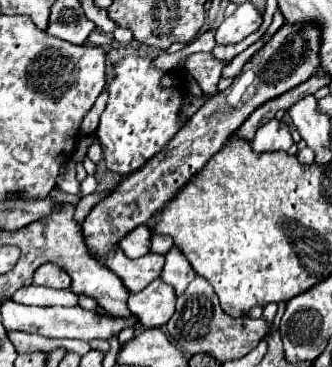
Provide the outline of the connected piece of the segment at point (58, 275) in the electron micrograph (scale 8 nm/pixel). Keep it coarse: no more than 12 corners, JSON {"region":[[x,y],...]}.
{"region":[[44,263],[32,285],[68,289],[70,277],[58,265]]}

